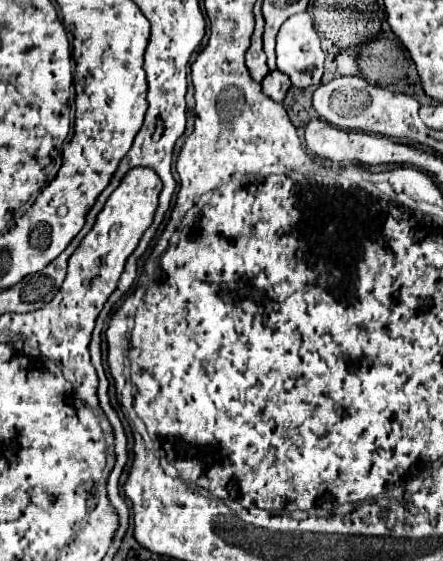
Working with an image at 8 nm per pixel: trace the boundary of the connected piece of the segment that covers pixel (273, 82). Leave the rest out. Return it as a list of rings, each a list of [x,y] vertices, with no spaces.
[[[270,71],[264,79],[262,79],[262,91],[268,95],[268,97],[272,97],[274,101],[282,101],[284,99],[284,93],[290,89],[290,79],[288,79],[288,75],[284,75],[282,71]]]

